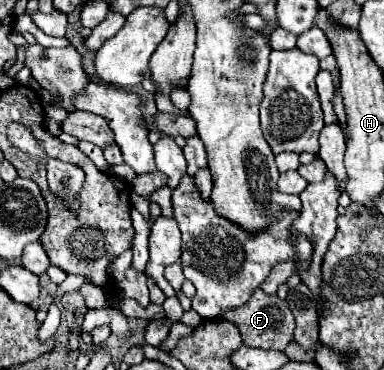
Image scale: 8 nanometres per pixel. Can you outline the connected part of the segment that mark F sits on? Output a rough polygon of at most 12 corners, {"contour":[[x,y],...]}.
{"contour":[[261,288],[227,312],[243,344],[285,350],[295,318]]}

